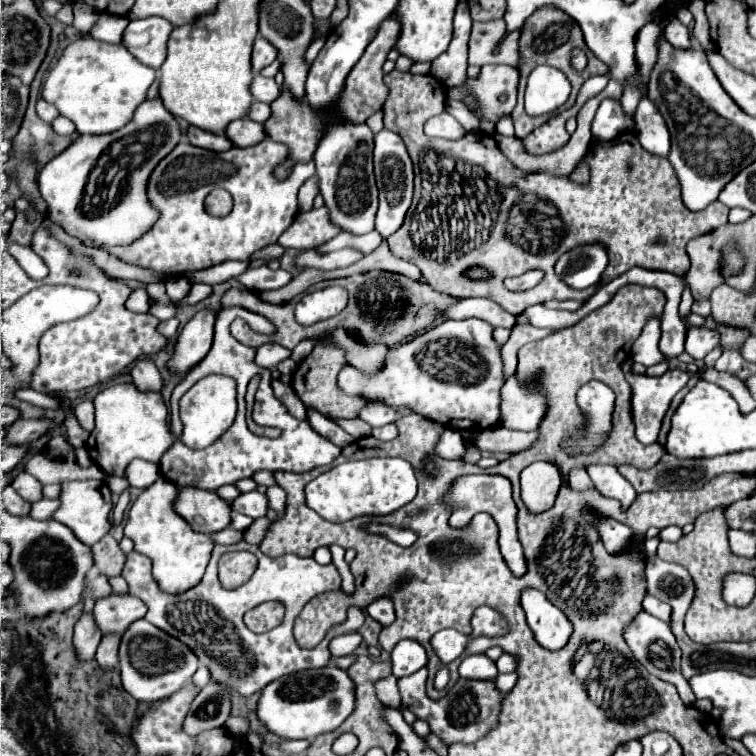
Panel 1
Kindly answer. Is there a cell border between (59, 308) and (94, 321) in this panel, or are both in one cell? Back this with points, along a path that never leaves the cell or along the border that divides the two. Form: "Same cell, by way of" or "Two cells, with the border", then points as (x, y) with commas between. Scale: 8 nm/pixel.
Two cells, with the border (30, 382), (33, 370), (39, 365), (38, 343), (43, 334), (57, 324), (72, 322), (86, 316), (99, 303), (99, 295), (96, 292), (67, 286)

